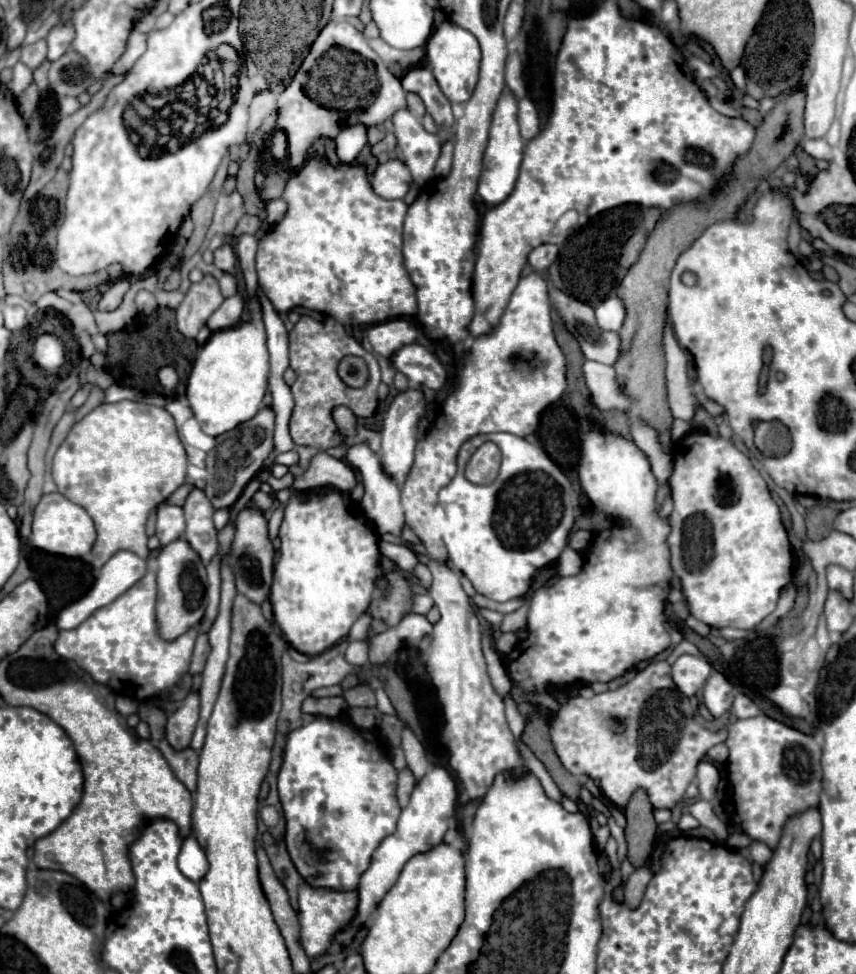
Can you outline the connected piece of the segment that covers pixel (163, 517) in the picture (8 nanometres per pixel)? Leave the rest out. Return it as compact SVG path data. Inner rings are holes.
M166 501L158 505L158 521L156 521L156 537L162 545L172 543L174 539L184 535L184 509L178 505L168 505Z

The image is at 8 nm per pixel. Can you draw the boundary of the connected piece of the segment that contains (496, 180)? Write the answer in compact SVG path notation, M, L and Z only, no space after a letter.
M502 93L494 117L492 117L492 127L490 127L490 141L484 153L484 167L482 167L482 175L480 175L480 183L478 183L478 195L482 197L484 205L496 207L498 203L506 201L506 197L512 193L516 177L518 177L518 169L522 163L522 151L524 151L524 139L518 131L518 123L516 123L516 99L510 93Z

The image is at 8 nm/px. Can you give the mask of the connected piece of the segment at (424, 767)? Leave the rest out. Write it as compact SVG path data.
M404 727L404 733L402 733L402 751L406 755L406 765L412 771L414 779L420 781L432 769L432 765L424 755L422 743L414 737L414 733L408 727Z

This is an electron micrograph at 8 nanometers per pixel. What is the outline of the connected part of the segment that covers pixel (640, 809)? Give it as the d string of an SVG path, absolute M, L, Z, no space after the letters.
M636 791L624 809L626 815L626 843L628 861L634 867L642 867L652 853L652 841L656 835L656 823L652 817L652 805L644 791Z

